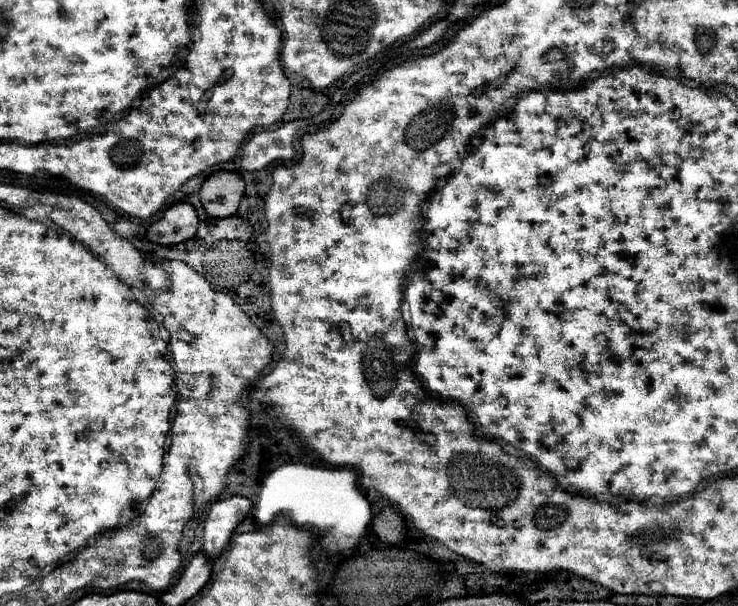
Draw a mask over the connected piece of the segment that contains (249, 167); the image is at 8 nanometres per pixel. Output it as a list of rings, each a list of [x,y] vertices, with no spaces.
[[[295,121],[281,125],[275,131],[255,133],[243,145],[241,169],[243,171],[261,171],[277,159],[293,159],[293,139],[295,139]]]

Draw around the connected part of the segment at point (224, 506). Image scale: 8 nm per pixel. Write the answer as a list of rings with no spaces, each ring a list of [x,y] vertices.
[[[229,497],[215,501],[209,509],[203,533],[203,553],[209,559],[219,557],[223,547],[229,543],[237,525],[245,519],[251,509],[251,501],[245,497]]]

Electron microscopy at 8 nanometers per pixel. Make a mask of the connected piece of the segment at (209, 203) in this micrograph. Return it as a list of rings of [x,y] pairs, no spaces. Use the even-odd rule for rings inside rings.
[[[215,171],[203,181],[199,195],[209,217],[231,217],[245,195],[245,181],[235,171]]]

